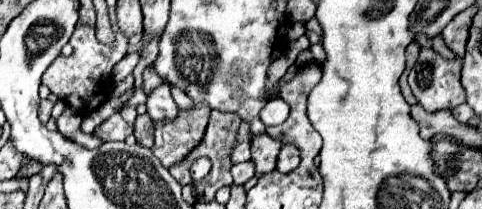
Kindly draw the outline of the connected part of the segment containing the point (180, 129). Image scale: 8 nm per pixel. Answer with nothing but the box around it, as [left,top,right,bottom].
[152,105,210,167]

